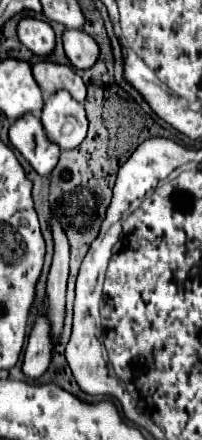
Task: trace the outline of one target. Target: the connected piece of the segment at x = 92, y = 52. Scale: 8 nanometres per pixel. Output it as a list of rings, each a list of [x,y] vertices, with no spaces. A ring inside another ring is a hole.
[[[65,30],[63,32],[63,48],[67,58],[75,68],[91,68],[99,58],[97,42],[83,30]]]

